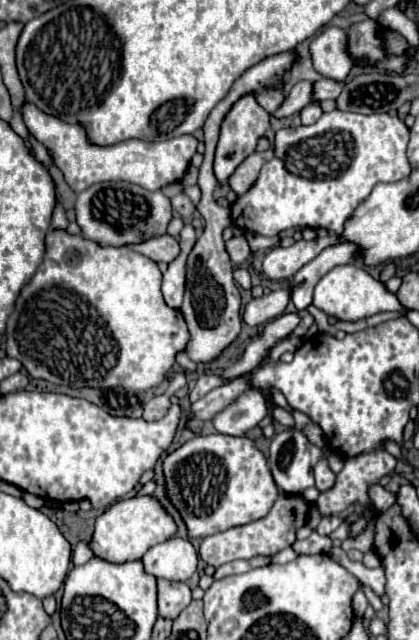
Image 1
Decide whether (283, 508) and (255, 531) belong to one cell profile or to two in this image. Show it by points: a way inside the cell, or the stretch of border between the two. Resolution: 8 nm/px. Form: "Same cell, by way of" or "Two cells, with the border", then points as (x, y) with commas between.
Same cell, by way of (272, 534)

